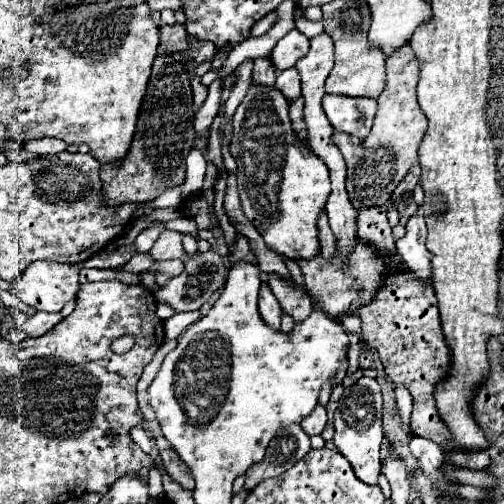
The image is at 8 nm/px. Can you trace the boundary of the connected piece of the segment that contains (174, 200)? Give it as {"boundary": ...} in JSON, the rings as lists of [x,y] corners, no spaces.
{"boundary":[[[183,185],[171,187],[169,191],[163,191],[163,193],[153,201],[153,205],[155,205],[155,207],[177,207],[177,205],[181,203],[181,191],[183,191]]]}

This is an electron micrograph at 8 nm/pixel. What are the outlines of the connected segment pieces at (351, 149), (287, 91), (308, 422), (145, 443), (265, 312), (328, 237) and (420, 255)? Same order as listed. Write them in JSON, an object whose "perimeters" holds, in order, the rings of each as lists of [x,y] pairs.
{"perimeters":[[[[405,45],[401,51],[393,51],[393,55],[389,55],[385,61],[385,71],[387,83],[377,99],[379,107],[371,133],[365,139],[349,137],[339,131],[333,133],[333,141],[347,163],[347,193],[355,209],[383,205],[391,197],[393,189],[407,175],[409,167],[419,161],[417,149],[427,131],[427,117],[419,109],[415,95],[419,81],[419,63],[413,49]]],[[[285,69],[285,71],[279,71],[277,75],[277,81],[275,81],[275,87],[289,99],[289,101],[295,101],[301,97],[301,85],[299,85],[299,75],[295,69]]],[[[319,405],[307,419],[301,421],[301,427],[303,427],[303,431],[305,431],[309,437],[321,435],[321,431],[325,429],[325,425],[327,425],[327,413],[325,413],[325,409],[323,409],[321,405]]],[[[134,427],[130,432],[131,438],[137,445],[146,453],[149,453],[152,448],[152,440],[146,435],[143,427]]],[[[261,283],[261,289],[259,289],[259,313],[267,325],[279,329],[281,307],[279,307],[279,301],[275,299],[275,295],[267,283]]],[[[324,210],[318,220],[319,228],[319,241],[321,249],[323,249],[323,255],[325,259],[331,259],[331,255],[335,255],[335,235],[331,233],[331,229],[328,224],[327,213]]],[[[421,205],[417,207],[417,213],[409,217],[405,229],[407,229],[405,237],[397,241],[397,253],[417,277],[427,279],[431,277],[431,255],[429,255],[429,249],[425,247],[427,225],[425,225]]]]}

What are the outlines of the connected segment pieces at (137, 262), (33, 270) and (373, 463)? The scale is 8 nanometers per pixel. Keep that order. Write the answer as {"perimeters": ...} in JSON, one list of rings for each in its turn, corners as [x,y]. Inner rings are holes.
{"perimeters":[[[[135,253],[129,263],[127,263],[127,271],[129,273],[141,273],[141,271],[149,271],[153,267],[155,259],[149,253]]],[[[35,261],[31,263],[23,275],[13,281],[11,293],[23,301],[25,305],[33,307],[35,311],[47,311],[47,313],[57,313],[61,307],[69,301],[75,301],[77,291],[79,291],[79,265],[65,265],[65,263],[55,263],[55,261]]],[[[361,377],[353,385],[343,389],[339,407],[335,411],[335,435],[333,443],[337,451],[351,463],[355,475],[363,483],[377,483],[379,475],[379,445],[383,441],[383,399],[381,399],[381,387],[371,377]]]]}

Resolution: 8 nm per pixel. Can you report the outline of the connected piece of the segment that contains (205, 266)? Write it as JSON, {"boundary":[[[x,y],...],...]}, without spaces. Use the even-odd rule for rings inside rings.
{"boundary":[[[209,249],[209,251],[205,251],[205,253],[201,253],[201,251],[191,253],[191,255],[187,253],[181,261],[183,261],[183,265],[185,265],[183,273],[177,275],[177,277],[171,277],[171,279],[169,279],[163,287],[159,287],[159,291],[155,293],[157,301],[169,303],[169,305],[175,309],[175,313],[199,309],[203,303],[207,303],[207,301],[211,299],[211,295],[213,295],[215,291],[219,291],[219,289],[223,287],[223,283],[227,281],[227,273],[229,273],[227,267],[225,267],[225,263],[223,263],[223,259],[221,259],[221,255],[219,255],[215,249]]]}

